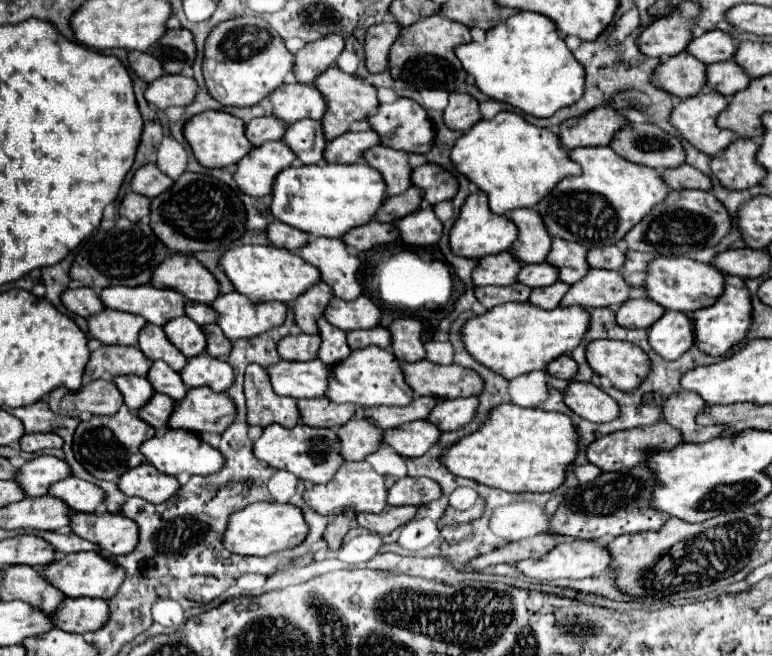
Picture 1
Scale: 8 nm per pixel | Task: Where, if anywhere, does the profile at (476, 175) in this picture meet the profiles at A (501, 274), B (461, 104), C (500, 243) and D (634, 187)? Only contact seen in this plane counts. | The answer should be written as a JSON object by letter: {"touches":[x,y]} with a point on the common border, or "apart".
{"A":"apart","B":{"touches":[471,126]},"C":{"touches":[488,205]},"D":{"touches":[563,178]}}

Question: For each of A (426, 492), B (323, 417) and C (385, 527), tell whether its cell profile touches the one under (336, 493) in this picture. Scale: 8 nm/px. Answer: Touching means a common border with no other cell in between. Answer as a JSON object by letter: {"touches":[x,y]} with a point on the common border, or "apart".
{"A":{"touches":[386,495]},"B":"apart","C":{"touches":[373,512]}}

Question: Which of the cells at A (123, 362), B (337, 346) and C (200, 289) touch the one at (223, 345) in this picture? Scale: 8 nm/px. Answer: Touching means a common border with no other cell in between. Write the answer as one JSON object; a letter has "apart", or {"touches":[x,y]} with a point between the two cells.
{"A":"apart","B":"apart","C":"apart"}

